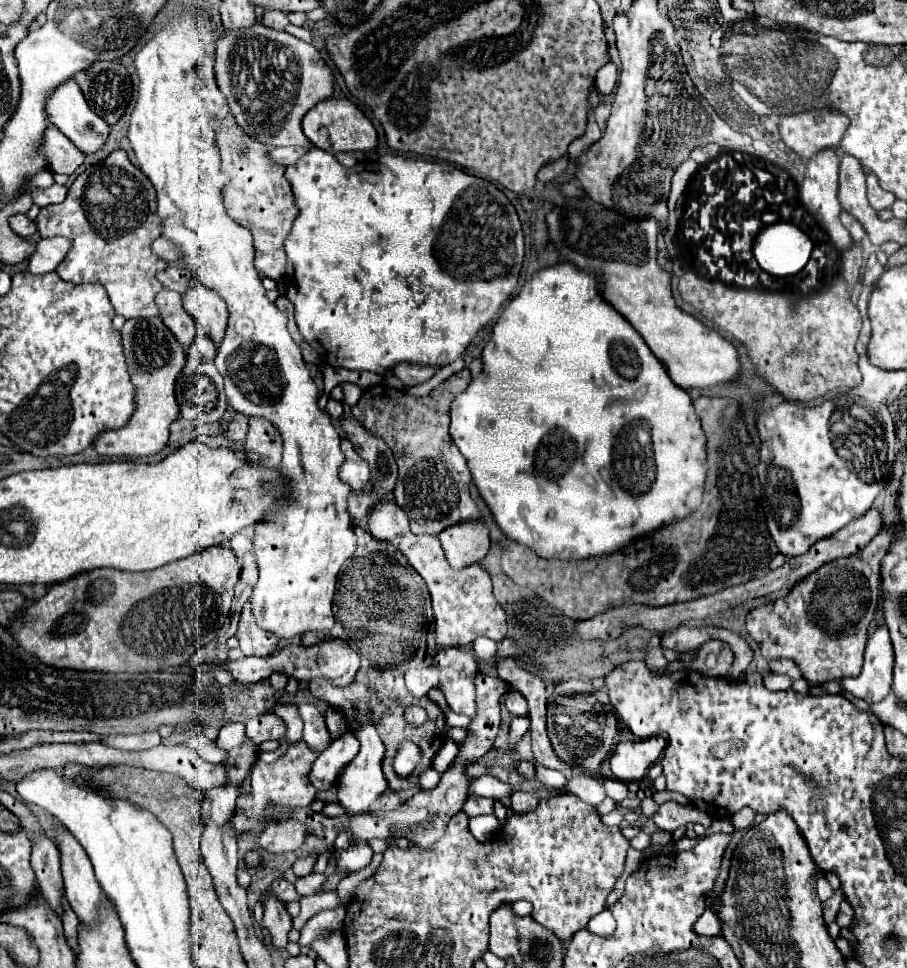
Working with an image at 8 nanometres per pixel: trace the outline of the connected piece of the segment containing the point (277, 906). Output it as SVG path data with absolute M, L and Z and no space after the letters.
M271 895L263 899L263 907L265 907L265 913L263 913L261 925L271 935L271 947L283 949L287 945L287 933L291 931L291 917L285 911L285 905Z

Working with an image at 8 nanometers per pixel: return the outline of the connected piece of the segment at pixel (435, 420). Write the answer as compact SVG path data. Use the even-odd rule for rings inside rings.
M375 385L367 387L359 403L351 409L363 427L393 449L399 465L399 479L393 489L395 503L407 511L411 531L417 535L439 535L449 525L479 515L469 493L471 473L465 457L449 437L449 403L451 395L439 389L427 397L413 397L387 385Z

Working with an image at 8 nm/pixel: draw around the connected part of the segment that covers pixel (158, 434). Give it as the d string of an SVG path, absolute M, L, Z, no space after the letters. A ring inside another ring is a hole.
M157 317L153 319L131 319L125 321L121 329L127 369L133 385L137 387L137 409L135 415L123 429L105 431L95 439L95 449L105 457L147 457L159 453L169 439L169 425L179 417L179 407L175 401L175 381L183 371L183 361L187 351L179 345L175 335L169 333L165 323Z

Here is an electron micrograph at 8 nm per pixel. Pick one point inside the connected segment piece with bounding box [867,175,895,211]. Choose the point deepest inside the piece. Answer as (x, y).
(879, 198)

